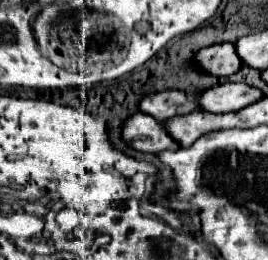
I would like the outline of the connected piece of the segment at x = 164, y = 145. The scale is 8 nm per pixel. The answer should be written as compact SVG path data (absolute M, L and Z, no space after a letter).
M135 113L125 119L121 139L131 149L141 153L161 153L167 149L179 149L179 145L171 141L171 137L165 133L163 125L143 113Z

